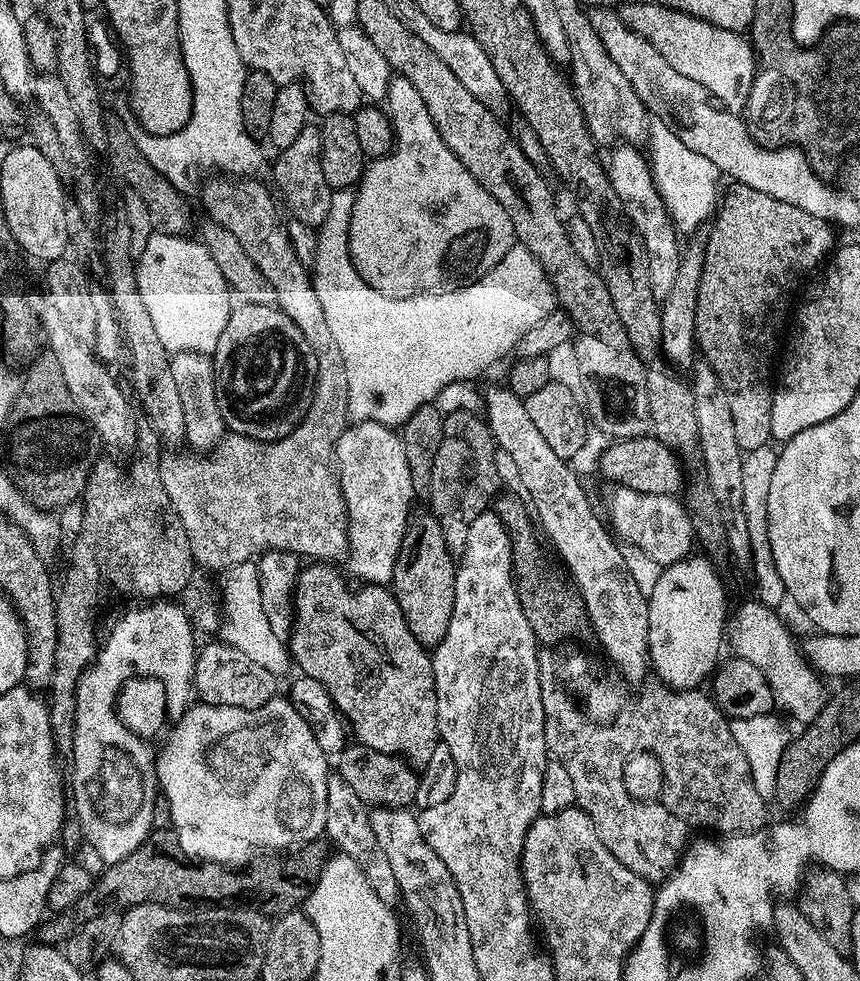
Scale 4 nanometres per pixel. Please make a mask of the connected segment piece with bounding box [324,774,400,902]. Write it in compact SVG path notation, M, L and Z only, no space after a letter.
M339 774L329 775L326 782L326 826L324 827L327 839L336 844L341 853L348 855L365 872L370 886L384 901L392 902L400 896L400 887L394 878L394 870L390 870L390 862L378 846L378 838L374 838L374 826L370 826L369 805L358 798L356 791L346 783L346 778Z

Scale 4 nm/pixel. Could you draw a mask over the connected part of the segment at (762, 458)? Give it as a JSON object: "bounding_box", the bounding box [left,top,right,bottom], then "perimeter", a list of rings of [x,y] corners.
{"bounding_box":[743,446,786,610],"perimeter":[[[758,446],[758,450],[743,453],[743,511],[747,517],[747,530],[750,534],[750,554],[752,560],[752,580],[756,583],[755,599],[767,608],[776,610],[780,603],[786,600],[784,583],[778,575],[778,566],[774,566],[774,553],[770,550],[770,526],[766,514],[766,501],[770,499],[770,477],[774,475],[777,449],[772,446]]]}

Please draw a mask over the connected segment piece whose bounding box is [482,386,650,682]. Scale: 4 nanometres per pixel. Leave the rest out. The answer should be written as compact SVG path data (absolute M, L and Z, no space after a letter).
M507 386L483 393L482 416L492 431L497 449L514 458L539 531L546 540L548 535L549 542L564 559L563 567L580 593L587 623L596 631L596 640L608 655L607 663L629 682L649 675L648 598L634 586L634 578L630 578L630 570L626 570L621 545L614 539L609 525L596 517L579 478L568 469L571 468L569 461L558 458L558 454L550 450L542 433L534 427L530 414L526 414L523 399Z

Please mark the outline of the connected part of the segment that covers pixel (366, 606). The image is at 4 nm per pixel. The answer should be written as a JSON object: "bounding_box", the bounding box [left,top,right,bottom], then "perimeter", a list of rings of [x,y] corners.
{"bounding_box":[286,562,440,770],"perimeter":[[[312,562],[301,567],[300,574],[296,580],[295,591],[295,619],[292,621],[291,636],[286,643],[291,659],[301,668],[300,672],[305,676],[316,679],[329,692],[330,698],[336,703],[336,708],[343,716],[344,720],[350,725],[350,732],[354,735],[355,743],[365,744],[367,748],[373,748],[379,752],[391,752],[407,762],[407,764],[417,770],[423,770],[430,758],[433,757],[434,746],[440,742],[440,731],[438,730],[438,698],[436,697],[436,683],[434,682],[434,670],[432,669],[432,658],[429,649],[410,634],[410,626],[406,626],[406,618],[398,606],[395,594],[387,587],[378,584],[369,584],[367,586],[356,586],[360,588],[351,588],[338,573],[335,567],[329,566],[324,562]]]}

